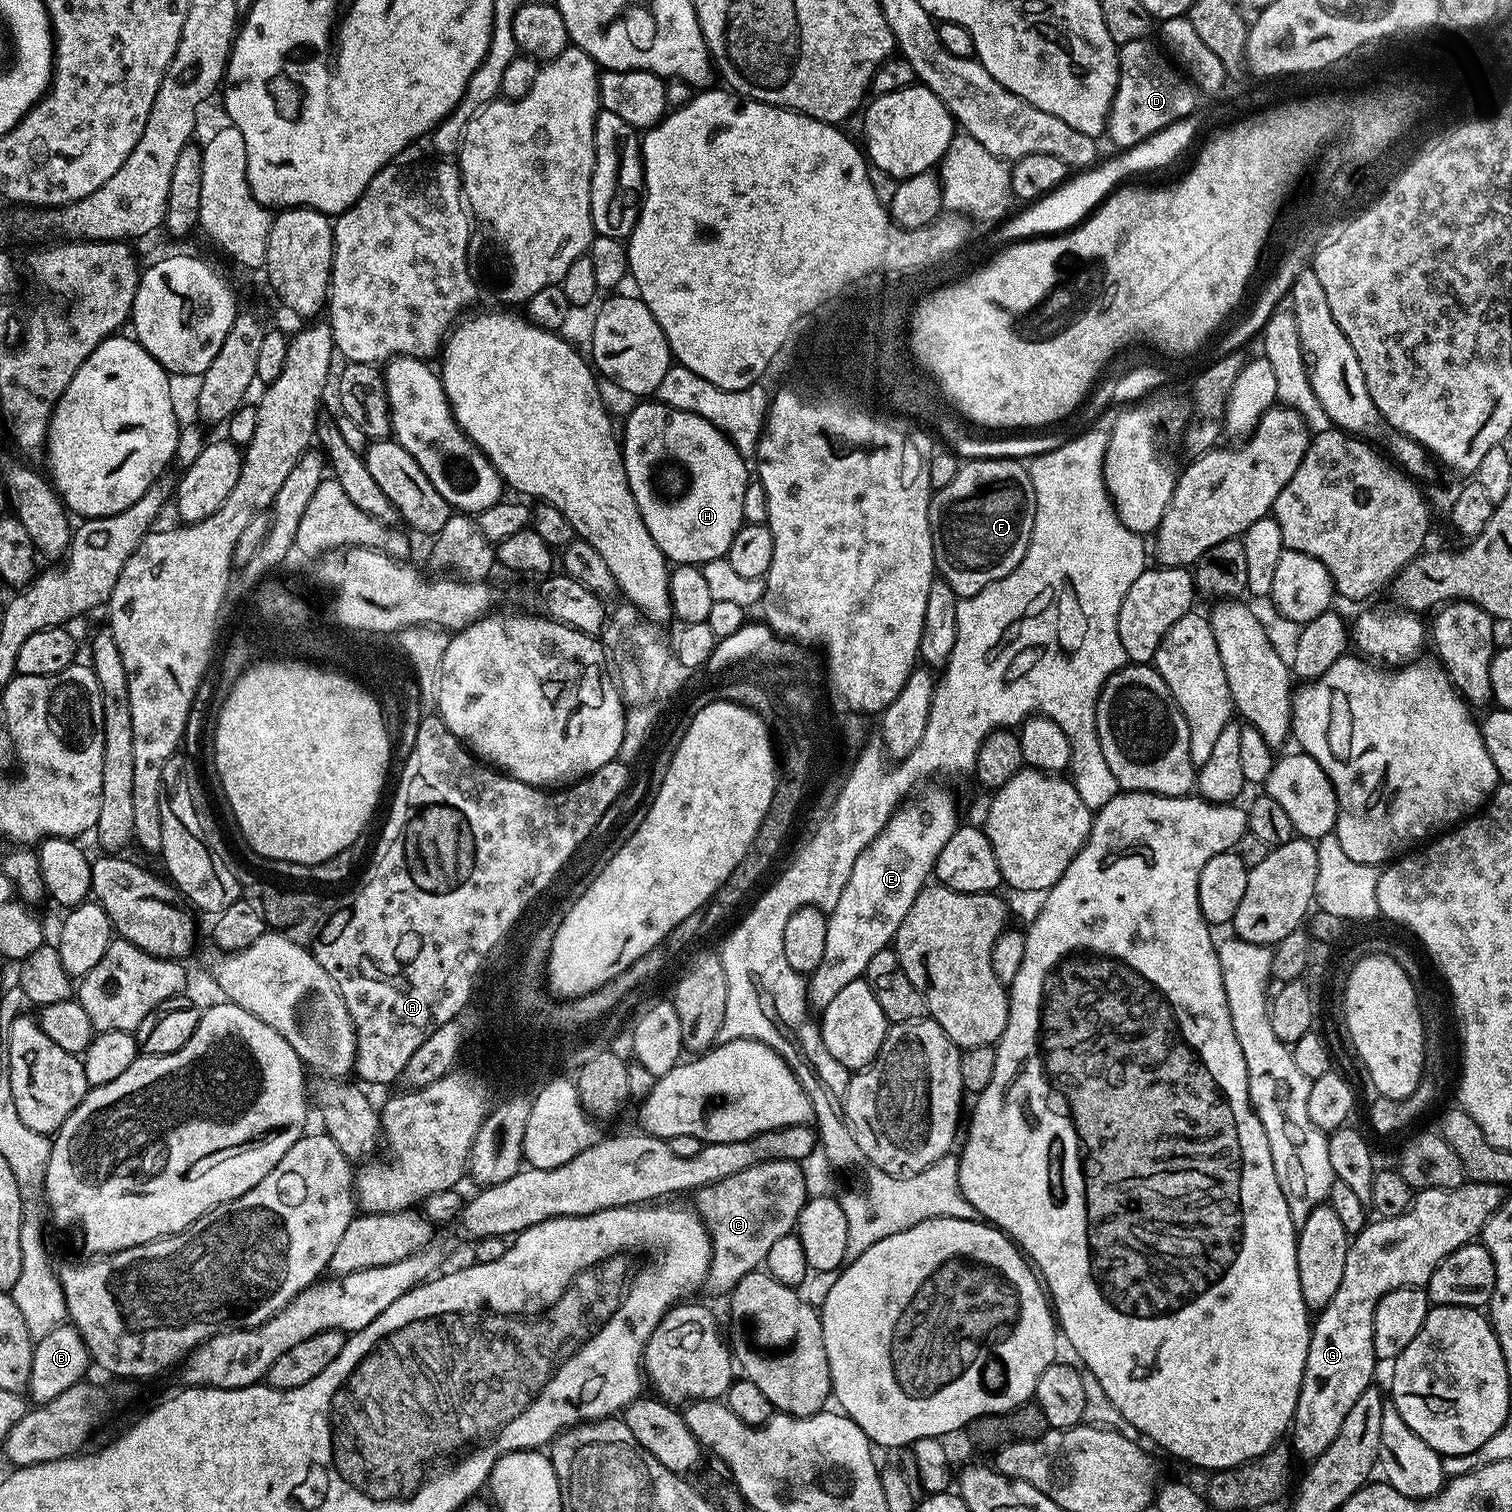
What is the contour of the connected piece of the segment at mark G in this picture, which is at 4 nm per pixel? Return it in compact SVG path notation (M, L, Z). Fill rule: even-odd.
M1465 1182L1457 1188L1422 1188L1413 1195L1412 1204L1397 1216L1385 1216L1365 1223L1362 1231L1351 1237L1346 1254L1346 1271L1342 1273L1342 1283L1325 1308L1319 1309L1312 1325L1312 1337L1306 1354L1306 1370L1302 1374L1302 1390L1298 1394L1298 1406L1294 1410L1290 1437L1290 1448L1304 1462L1317 1460L1338 1438L1342 1421L1354 1402L1373 1383L1378 1361L1374 1354L1374 1310L1378 1302L1390 1290L1399 1288L1419 1288L1427 1285L1430 1274L1434 1274L1437 1264L1441 1264L1454 1250L1464 1244L1473 1243L1479 1237L1484 1224L1498 1210L1504 1200L1505 1189L1499 1184L1478 1184Z

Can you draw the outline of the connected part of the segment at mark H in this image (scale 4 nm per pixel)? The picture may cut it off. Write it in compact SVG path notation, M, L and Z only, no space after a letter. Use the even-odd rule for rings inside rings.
M659 402L637 404L640 405L624 420L622 451L626 478L630 482L634 502L638 502L642 522L646 522L646 530L650 530L650 538L658 542L662 554L673 565L702 566L711 560L727 557L734 534L738 534L745 523L743 499L750 481L749 465L728 437L706 418L694 413L671 411Z

